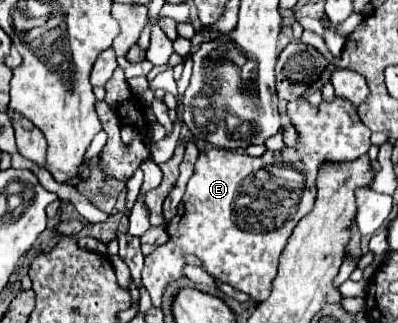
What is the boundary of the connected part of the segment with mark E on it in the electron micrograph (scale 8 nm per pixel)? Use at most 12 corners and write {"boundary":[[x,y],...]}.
{"boundary":[[288,103],[300,149],[200,153],[170,241],[154,307],[182,255],[254,301],[316,199],[324,161],[370,149],[356,109]]}

